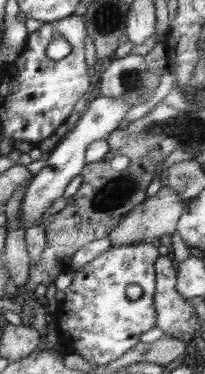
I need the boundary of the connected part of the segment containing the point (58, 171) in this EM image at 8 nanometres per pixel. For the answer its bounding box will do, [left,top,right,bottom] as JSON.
[20,95,130,229]

